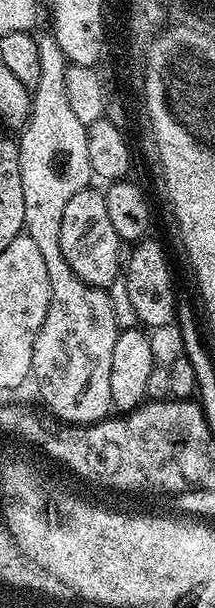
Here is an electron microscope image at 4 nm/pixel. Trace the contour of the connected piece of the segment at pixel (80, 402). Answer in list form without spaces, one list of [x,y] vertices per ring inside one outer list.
[[[39,34],[37,36],[38,48],[40,49],[40,81],[32,88],[32,104],[30,106],[30,122],[21,128],[20,135],[22,139],[17,140],[18,144],[18,160],[20,161],[20,185],[24,185],[24,228],[25,234],[32,237],[32,241],[36,241],[36,249],[40,249],[40,257],[44,257],[44,265],[48,269],[48,281],[50,282],[50,304],[48,305],[48,313],[44,317],[44,325],[40,325],[40,333],[36,337],[36,345],[32,349],[32,379],[38,382],[38,391],[42,394],[44,402],[50,406],[50,411],[61,422],[66,425],[89,425],[98,423],[107,418],[111,414],[114,402],[112,401],[112,349],[116,349],[116,341],[118,340],[118,332],[120,330],[116,321],[116,313],[114,312],[114,302],[110,299],[109,290],[93,287],[84,281],[80,281],[80,277],[76,277],[76,273],[72,273],[72,265],[68,265],[68,261],[64,257],[61,249],[60,225],[64,221],[64,208],[68,205],[68,201],[72,201],[72,197],[76,197],[76,193],[87,190],[91,186],[92,172],[90,170],[90,158],[88,157],[88,133],[86,132],[87,124],[81,123],[76,117],[76,113],[72,113],[72,105],[68,101],[68,93],[66,92],[66,68],[68,66],[64,53],[60,49],[60,45],[54,39],[53,34]]]

